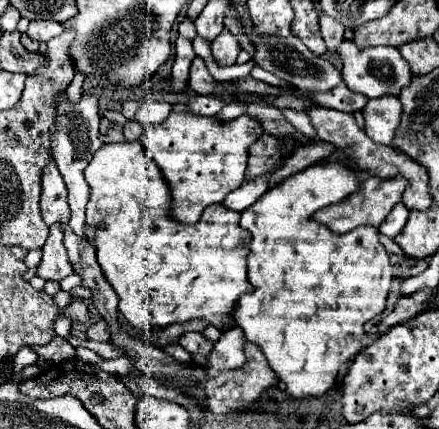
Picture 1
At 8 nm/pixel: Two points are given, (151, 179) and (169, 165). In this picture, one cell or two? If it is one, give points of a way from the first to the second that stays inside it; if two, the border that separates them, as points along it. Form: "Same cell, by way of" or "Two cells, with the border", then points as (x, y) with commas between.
Two cells, with the border (145, 150), (146, 155), (149, 155), (149, 158), (161, 170), (162, 177), (165, 178), (165, 182), (169, 186), (171, 199)

